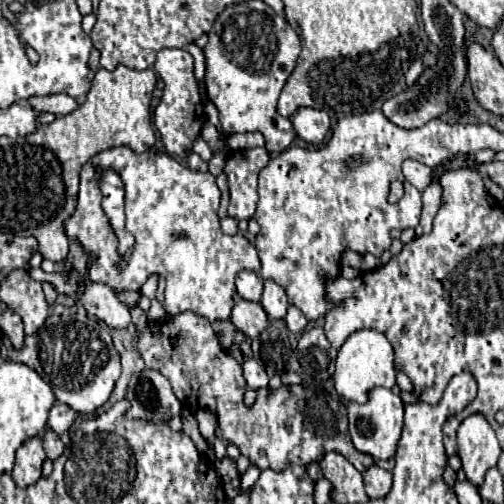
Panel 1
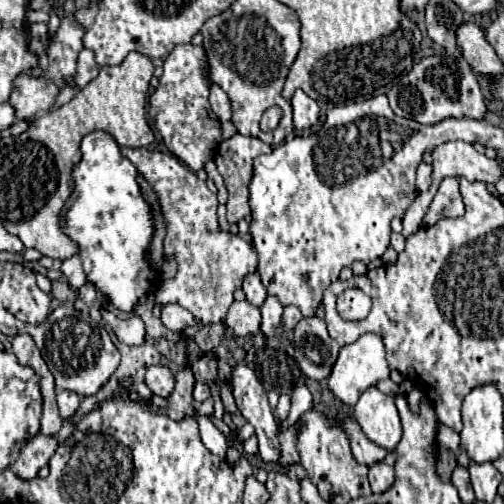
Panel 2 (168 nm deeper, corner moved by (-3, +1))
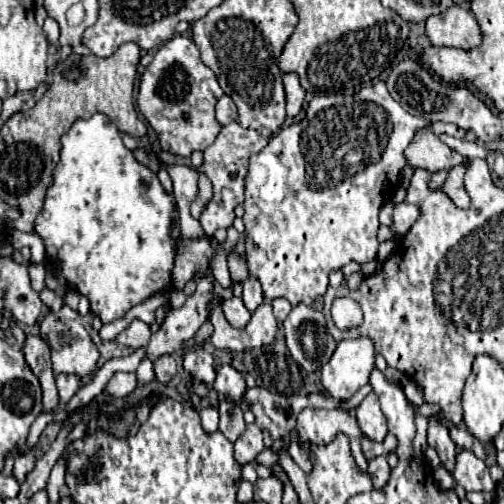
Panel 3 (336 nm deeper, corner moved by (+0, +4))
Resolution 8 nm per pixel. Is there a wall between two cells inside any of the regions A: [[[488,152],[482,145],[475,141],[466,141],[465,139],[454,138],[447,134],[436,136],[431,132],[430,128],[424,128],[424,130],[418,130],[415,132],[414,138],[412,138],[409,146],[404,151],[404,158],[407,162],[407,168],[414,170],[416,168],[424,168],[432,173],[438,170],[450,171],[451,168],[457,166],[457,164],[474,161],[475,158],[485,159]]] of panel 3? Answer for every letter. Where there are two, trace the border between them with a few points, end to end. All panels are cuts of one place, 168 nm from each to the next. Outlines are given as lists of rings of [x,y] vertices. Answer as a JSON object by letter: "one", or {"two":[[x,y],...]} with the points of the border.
{"A":{"two":[[438,137],[454,151],[469,161]]}}

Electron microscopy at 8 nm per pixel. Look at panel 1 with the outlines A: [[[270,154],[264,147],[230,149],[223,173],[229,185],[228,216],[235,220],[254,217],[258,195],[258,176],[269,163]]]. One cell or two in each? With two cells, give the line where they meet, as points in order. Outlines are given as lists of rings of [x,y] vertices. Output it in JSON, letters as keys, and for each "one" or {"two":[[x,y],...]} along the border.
{"A":"one"}

